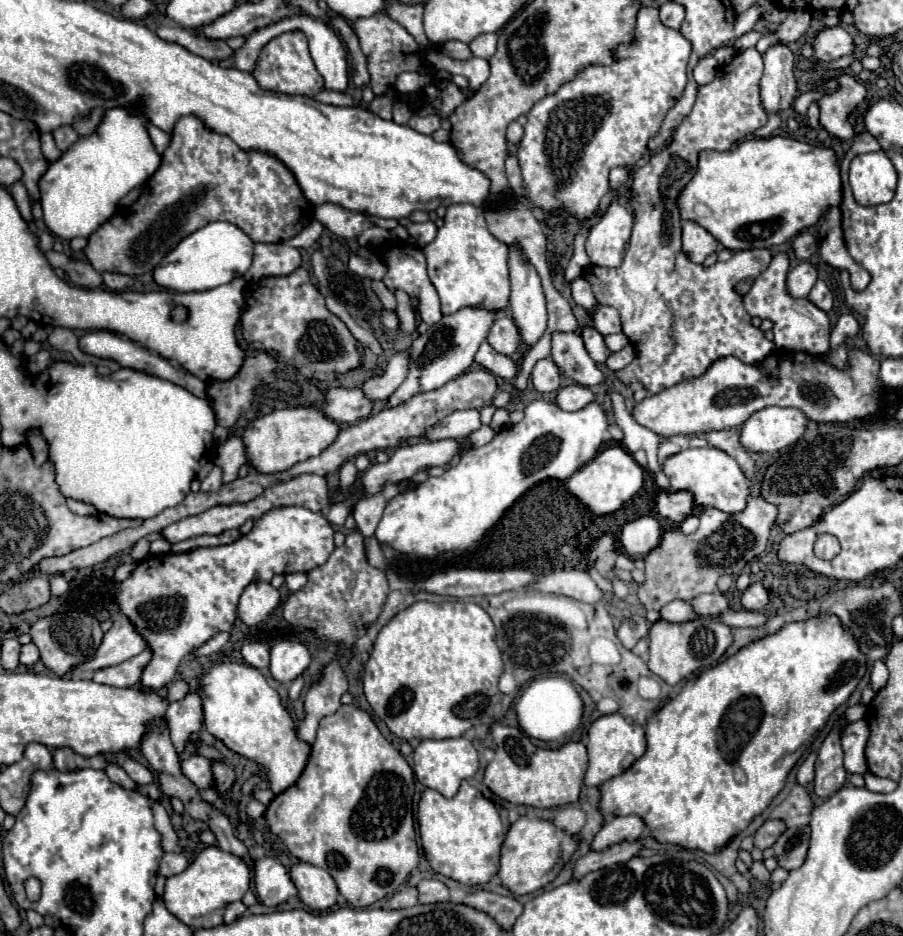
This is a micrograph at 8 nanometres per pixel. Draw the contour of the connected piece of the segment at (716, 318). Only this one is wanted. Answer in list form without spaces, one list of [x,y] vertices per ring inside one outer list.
[[[756,48],[738,52],[730,64],[720,66],[716,78],[698,88],[696,104],[688,118],[676,130],[672,144],[660,154],[654,154],[646,166],[638,168],[632,184],[632,208],[634,208],[634,228],[628,242],[628,252],[622,266],[618,268],[590,268],[584,278],[592,284],[594,296],[600,304],[612,306],[620,312],[622,334],[634,344],[636,358],[622,370],[616,372],[616,378],[624,384],[642,384],[650,394],[658,394],[664,388],[676,386],[690,378],[700,378],[712,366],[712,362],[734,356],[744,364],[760,364],[774,354],[774,342],[766,340],[760,328],[754,328],[750,316],[744,312],[742,296],[734,290],[744,280],[756,280],[770,264],[772,254],[764,248],[738,250],[726,262],[716,262],[712,266],[694,264],[682,250],[682,218],[678,208],[678,196],[686,184],[694,178],[698,166],[698,154],[702,150],[726,152],[736,142],[740,142],[748,132],[764,126],[768,114],[760,102],[760,78],[762,78],[762,54]]]

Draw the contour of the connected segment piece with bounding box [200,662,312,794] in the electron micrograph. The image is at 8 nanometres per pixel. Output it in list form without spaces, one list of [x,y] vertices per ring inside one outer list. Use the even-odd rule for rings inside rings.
[[[224,662],[200,676],[200,688],[206,730],[222,740],[232,752],[254,760],[264,770],[274,794],[296,784],[312,746],[300,740],[292,716],[282,706],[280,694],[268,686],[264,676],[248,664]]]

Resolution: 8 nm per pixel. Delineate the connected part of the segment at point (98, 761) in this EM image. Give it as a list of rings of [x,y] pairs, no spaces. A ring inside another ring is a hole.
[[[60,748],[54,750],[54,766],[60,772],[74,772],[74,770],[84,770],[84,768],[94,768],[94,770],[104,770],[106,758],[104,756],[94,756],[94,758],[84,758],[70,748]]]

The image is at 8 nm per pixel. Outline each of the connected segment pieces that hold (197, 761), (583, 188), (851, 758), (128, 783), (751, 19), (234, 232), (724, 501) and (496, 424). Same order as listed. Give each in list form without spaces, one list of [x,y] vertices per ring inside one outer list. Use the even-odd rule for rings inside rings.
[[[192,756],[188,760],[182,760],[182,772],[200,788],[206,790],[214,786],[214,774],[212,774],[212,760],[204,756]]]
[[[644,6],[638,12],[636,40],[616,50],[618,62],[610,66],[588,66],[572,82],[560,86],[556,94],[536,102],[528,112],[524,138],[518,144],[516,158],[522,168],[528,200],[532,208],[542,212],[566,212],[580,222],[598,212],[600,200],[610,190],[610,170],[616,166],[634,166],[648,154],[648,140],[654,138],[662,126],[666,112],[676,104],[686,86],[686,64],[690,56],[690,42],[680,30],[668,28],[658,18],[658,8]]]
[[[856,720],[848,724],[842,732],[842,750],[844,750],[844,768],[854,774],[864,774],[866,758],[864,758],[864,746],[868,740],[868,724],[864,720]]]
[[[110,764],[110,766],[106,768],[106,774],[108,774],[108,778],[110,778],[112,782],[120,784],[122,788],[126,788],[126,790],[138,790],[138,784],[124,772],[124,768],[120,768],[120,766],[116,766],[116,764]]]
[[[754,6],[754,8],[748,8],[746,12],[742,12],[742,14],[738,16],[738,20],[736,20],[732,40],[736,40],[736,36],[742,36],[742,34],[750,32],[750,30],[754,28],[754,24],[758,22],[758,18],[760,18],[758,14],[760,14],[760,12],[758,12],[758,8],[756,8],[756,6]]]
[[[212,222],[180,240],[180,244],[168,256],[164,256],[164,260],[154,268],[154,282],[176,292],[212,290],[242,278],[252,264],[252,252],[254,242],[248,240],[240,228],[228,222]]]
[[[688,448],[664,462],[664,474],[670,480],[674,492],[686,490],[694,496],[696,506],[712,506],[726,514],[738,514],[746,508],[750,498],[750,484],[734,458],[716,448]]]
[[[498,408],[492,417],[490,427],[495,432],[500,432],[504,427],[510,426],[509,412],[505,408]]]

